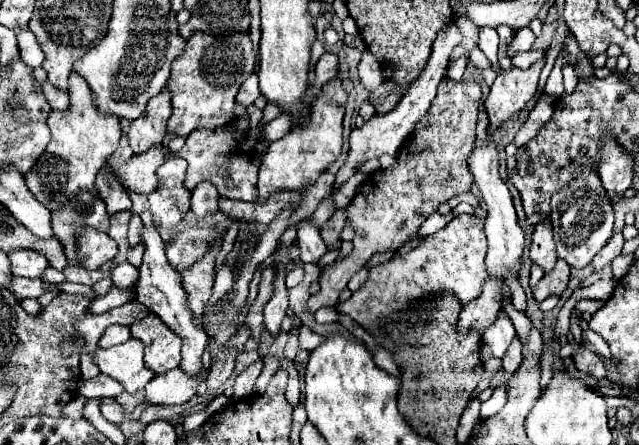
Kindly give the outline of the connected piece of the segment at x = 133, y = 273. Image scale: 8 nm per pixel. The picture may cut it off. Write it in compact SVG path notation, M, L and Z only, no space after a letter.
M121 263L121 265L117 265L113 271L111 271L111 279L113 279L113 285L117 285L117 287L131 287L131 285L135 285L137 283L137 277L139 277L139 271L137 271L137 267L133 267L131 263Z

